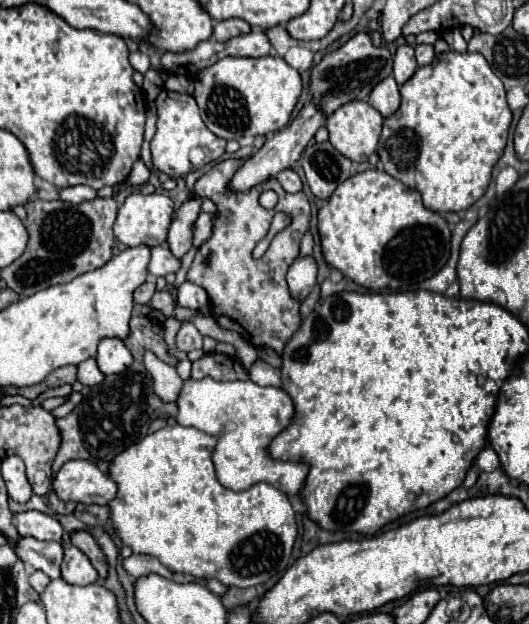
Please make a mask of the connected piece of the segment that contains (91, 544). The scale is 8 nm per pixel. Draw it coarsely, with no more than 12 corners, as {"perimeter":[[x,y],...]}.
{"perimeter":[[74,532],[70,542],[90,558],[100,578],[108,578],[102,548],[88,532]]}

